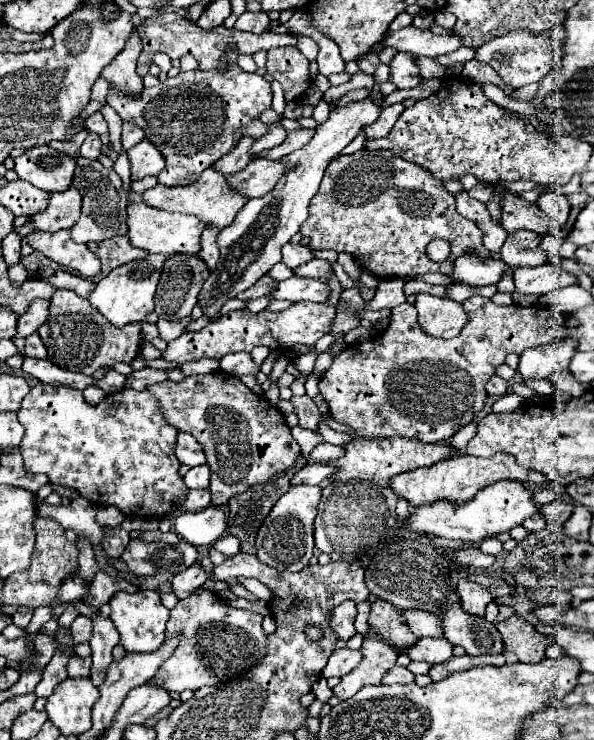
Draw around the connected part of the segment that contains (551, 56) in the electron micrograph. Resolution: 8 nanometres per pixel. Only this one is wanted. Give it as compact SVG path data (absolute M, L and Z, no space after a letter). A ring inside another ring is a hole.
M564 25L554 27L554 39L550 39L550 35L544 35L544 33L542 35L530 35L526 31L512 31L504 37L498 37L498 39L488 41L486 45L478 47L474 59L490 65L498 73L498 77L504 81L506 87L520 89L528 83L540 81L540 77L544 73L554 69L554 65L558 63L558 55L560 55L558 45L562 43L562 39L564 39Z

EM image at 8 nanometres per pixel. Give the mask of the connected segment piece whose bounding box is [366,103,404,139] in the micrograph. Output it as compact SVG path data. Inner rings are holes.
M400 103L386 107L386 109L380 113L378 121L376 121L374 125L366 127L366 137L372 139L372 137L384 137L384 135L388 135L388 131L390 131L392 125L396 123L396 117L398 117L402 111L404 111L404 105L400 105Z

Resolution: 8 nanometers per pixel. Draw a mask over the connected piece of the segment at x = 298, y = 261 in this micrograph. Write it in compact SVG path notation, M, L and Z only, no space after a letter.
M286 243L282 247L282 263L290 269L306 263L312 259L312 251L304 245L296 245L296 243Z

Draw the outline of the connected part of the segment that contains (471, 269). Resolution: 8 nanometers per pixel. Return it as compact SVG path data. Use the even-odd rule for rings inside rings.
M462 255L454 261L454 271L448 275L454 283L464 285L488 285L498 283L502 277L502 271L506 271L508 265L502 259L482 259L476 255Z

